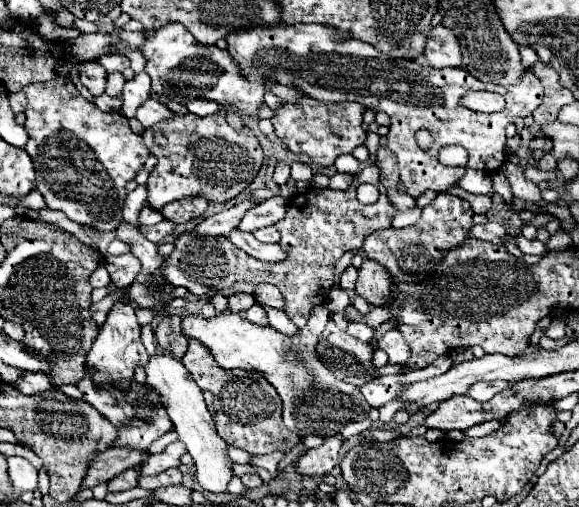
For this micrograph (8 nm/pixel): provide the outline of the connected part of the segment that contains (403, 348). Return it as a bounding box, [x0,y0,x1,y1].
[379,331,411,365]

